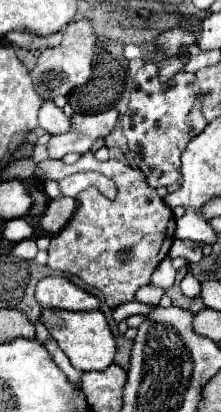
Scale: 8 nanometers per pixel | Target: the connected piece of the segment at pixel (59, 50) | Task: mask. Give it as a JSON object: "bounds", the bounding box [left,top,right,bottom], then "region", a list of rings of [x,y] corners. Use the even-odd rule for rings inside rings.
{"bounds":[31,21,97,99],"region":[[[73,21],[63,31],[63,41],[57,47],[43,49],[37,65],[31,71],[31,79],[33,79],[35,91],[39,93],[39,97],[53,99],[57,95],[69,95],[73,89],[77,89],[79,79],[83,79],[83,77],[89,79],[95,43],[97,43],[97,35],[91,31],[91,23],[89,21]]]}

